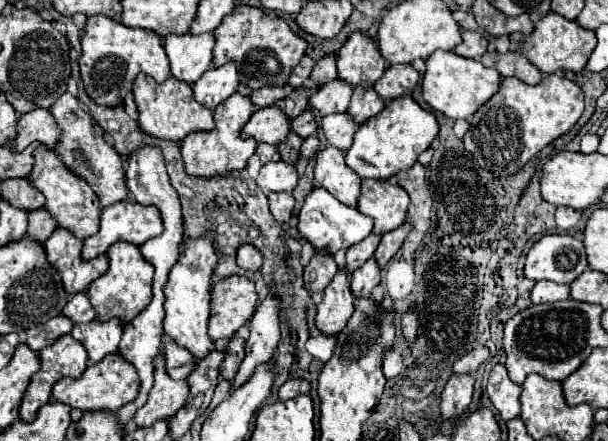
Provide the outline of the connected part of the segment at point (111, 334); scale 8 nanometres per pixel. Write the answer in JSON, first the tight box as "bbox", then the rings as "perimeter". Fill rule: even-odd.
{"bbox":[71,319,123,363],"perimeter":[[[95,319],[91,323],[77,323],[71,335],[87,347],[89,359],[97,363],[105,355],[117,351],[119,339],[123,335],[123,327],[119,319],[109,319],[105,323],[99,323],[99,319]]]}

